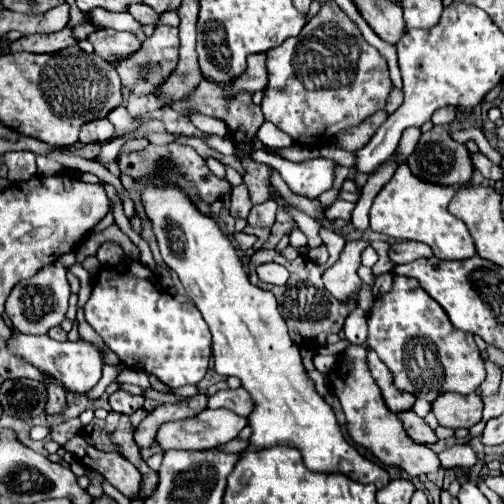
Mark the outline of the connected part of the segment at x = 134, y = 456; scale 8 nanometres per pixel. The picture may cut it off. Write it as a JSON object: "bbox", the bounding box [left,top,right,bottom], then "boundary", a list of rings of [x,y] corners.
{"bbox":[83,408,157,498],"boundary":[[[145,408],[135,410],[133,414],[125,416],[119,412],[109,412],[107,418],[93,418],[93,422],[83,430],[83,436],[87,436],[87,442],[93,444],[99,450],[111,452],[117,450],[123,454],[139,472],[141,472],[141,492],[139,498],[147,498],[157,484],[157,472],[153,472],[139,454],[139,448],[133,440],[135,426],[145,418]]]}

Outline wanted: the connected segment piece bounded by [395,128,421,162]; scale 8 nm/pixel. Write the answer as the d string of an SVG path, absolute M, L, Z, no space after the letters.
M407 128L399 140L399 146L395 150L397 156L401 156L401 162L405 162L409 158L409 154L415 150L417 140L421 136L421 128Z

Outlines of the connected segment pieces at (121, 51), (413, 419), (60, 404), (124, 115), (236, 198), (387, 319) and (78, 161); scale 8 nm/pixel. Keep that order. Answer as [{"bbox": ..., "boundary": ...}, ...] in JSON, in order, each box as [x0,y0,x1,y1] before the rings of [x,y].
[{"bbox":[87,28,139,60],"boundary":[[[97,28],[87,36],[87,40],[93,44],[95,54],[103,60],[123,58],[129,56],[139,48],[139,38],[133,32],[117,32],[111,28]]]},{"bbox":[397,410,437,444],"boundary":[[[411,410],[397,412],[397,418],[403,422],[403,428],[405,428],[407,436],[409,436],[413,442],[419,442],[419,444],[437,442],[437,436],[435,436],[433,430],[429,428],[429,424],[427,424],[423,418],[419,418],[415,412],[411,412]]]},{"bbox":[45,384,67,416],"boundary":[[[49,384],[49,400],[47,400],[47,406],[45,406],[45,414],[55,416],[55,414],[61,414],[65,408],[67,408],[67,400],[65,400],[63,388]]]},{"bbox":[107,106,140,136],"boundary":[[[119,106],[110,111],[107,119],[113,124],[116,132],[121,136],[134,133],[140,128],[140,124],[135,121],[124,106]]]},{"bbox":[231,184,251,218],"boundary":[[[239,184],[239,186],[235,186],[233,188],[233,192],[231,192],[231,216],[233,218],[237,218],[237,216],[241,216],[241,218],[247,218],[247,214],[249,214],[249,210],[251,210],[251,202],[249,202],[249,194],[247,194],[247,186],[245,184]]]},{"bbox":[367,276,485,402],"boundary":[[[395,276],[391,292],[375,298],[373,310],[367,314],[367,324],[367,346],[371,346],[391,370],[395,388],[415,398],[433,402],[445,392],[471,394],[485,380],[483,358],[473,336],[453,328],[443,308],[419,288],[417,280]]]},{"bbox":[46,141,135,218],"boundary":[[[78,141],[73,145],[66,146],[65,152],[50,152],[46,156],[56,160],[65,168],[77,169],[80,172],[91,172],[101,180],[113,185],[118,190],[121,200],[123,200],[127,218],[131,218],[133,212],[135,212],[135,206],[133,206],[129,192],[125,190],[118,177],[111,174],[108,169],[95,160],[99,155],[100,148],[100,143],[82,144]]]}]

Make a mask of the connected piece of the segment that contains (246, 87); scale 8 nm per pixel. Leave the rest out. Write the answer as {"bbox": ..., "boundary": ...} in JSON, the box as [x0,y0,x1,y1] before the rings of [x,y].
{"bbox":[217,54,267,96],"boundary":[[[251,54],[247,58],[247,70],[237,76],[235,80],[231,82],[221,82],[217,84],[221,90],[223,90],[223,96],[237,96],[237,92],[259,92],[267,86],[267,72],[265,72],[265,54]]]}

